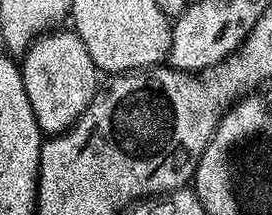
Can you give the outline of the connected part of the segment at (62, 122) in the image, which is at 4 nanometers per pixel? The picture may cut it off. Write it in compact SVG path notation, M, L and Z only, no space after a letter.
M58 28L41 35L29 45L19 65L23 88L27 88L27 100L31 100L31 112L35 112L42 135L52 136L72 130L87 104L91 104L99 85L98 68L76 30Z

